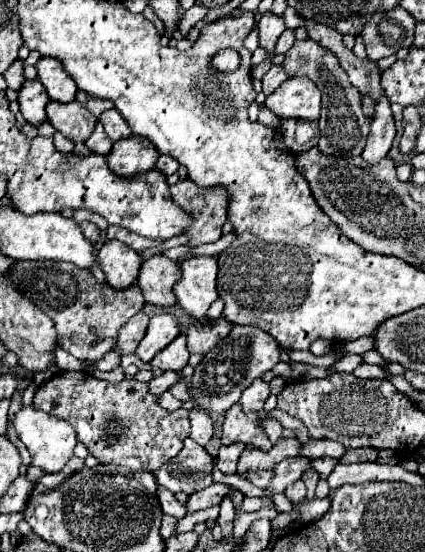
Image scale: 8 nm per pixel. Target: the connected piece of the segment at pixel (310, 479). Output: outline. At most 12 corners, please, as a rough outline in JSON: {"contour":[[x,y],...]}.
{"contour":[[313,468],[303,474],[307,500],[315,498],[319,474]]}

